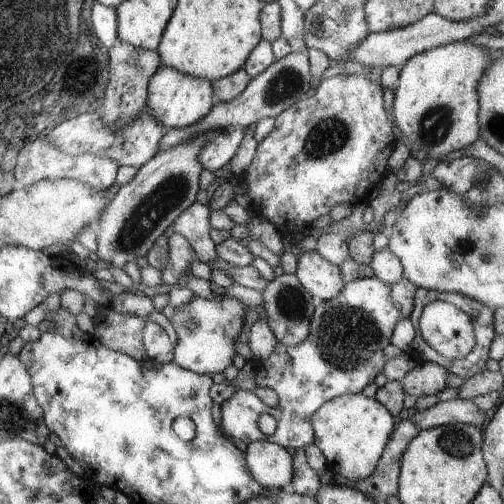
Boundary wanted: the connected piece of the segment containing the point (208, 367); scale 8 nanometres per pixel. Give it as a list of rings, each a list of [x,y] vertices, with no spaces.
[[[218,295],[214,300],[205,300],[196,296],[181,308],[174,308],[171,322],[179,337],[174,347],[173,362],[182,369],[213,377],[222,373],[233,364],[236,354],[234,340],[243,328],[244,317],[248,308],[234,298]]]

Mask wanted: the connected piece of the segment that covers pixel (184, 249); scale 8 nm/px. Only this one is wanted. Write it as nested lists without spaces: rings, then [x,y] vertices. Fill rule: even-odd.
[[[174,233],[168,241],[167,258],[169,261],[162,273],[162,278],[164,283],[176,284],[185,273],[191,271],[192,263],[199,258],[183,235]]]

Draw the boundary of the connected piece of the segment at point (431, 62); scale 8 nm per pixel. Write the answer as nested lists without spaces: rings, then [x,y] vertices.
[[[470,40],[451,43],[415,55],[399,69],[400,82],[394,90],[394,106],[390,116],[406,141],[411,157],[422,161],[422,164],[430,159],[442,160],[451,152],[467,149],[480,139],[477,87],[488,64],[491,64],[492,57],[487,50]]]

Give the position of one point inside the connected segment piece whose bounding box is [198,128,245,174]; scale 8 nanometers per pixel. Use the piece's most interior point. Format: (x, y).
(222, 147)

